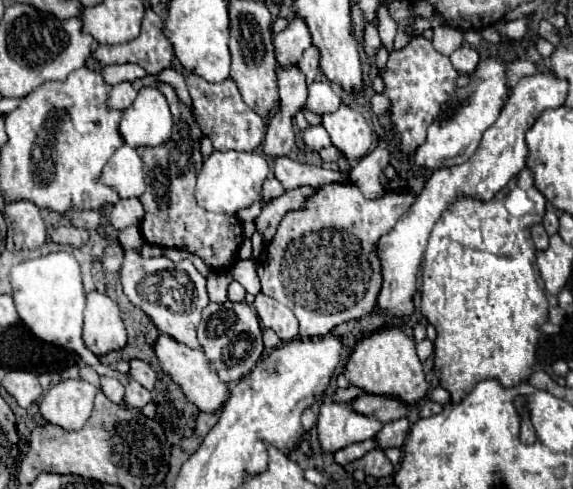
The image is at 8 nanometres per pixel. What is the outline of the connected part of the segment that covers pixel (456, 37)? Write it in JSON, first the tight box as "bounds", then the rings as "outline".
{"bounds":[433,25,463,55],"outline":[[[443,25],[439,29],[435,29],[435,37],[433,37],[433,47],[441,53],[441,55],[451,55],[457,47],[461,47],[463,43],[463,35],[459,29],[451,27],[451,25]]]}

